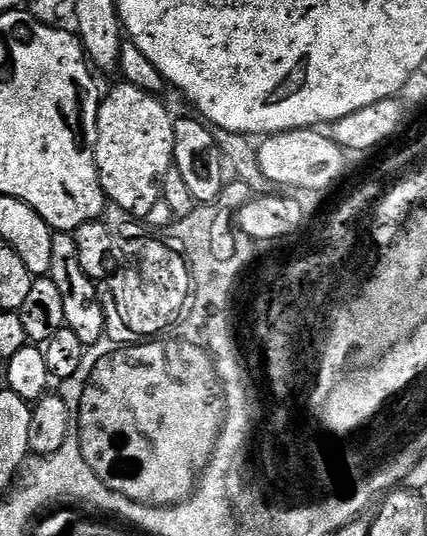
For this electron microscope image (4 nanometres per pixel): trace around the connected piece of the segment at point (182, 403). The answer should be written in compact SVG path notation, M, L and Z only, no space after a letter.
M136 344L135 351L126 351L99 364L91 386L86 389L82 406L82 439L174 439L174 447L166 451L150 451L150 463L142 463L142 471L134 475L130 467L131 502L147 507L169 507L183 504L189 499L191 483L199 468L207 465L215 456L214 446L219 446L224 431L224 401L221 400L220 385L216 383L210 363L206 363L204 351L180 344L157 344L150 347Z

